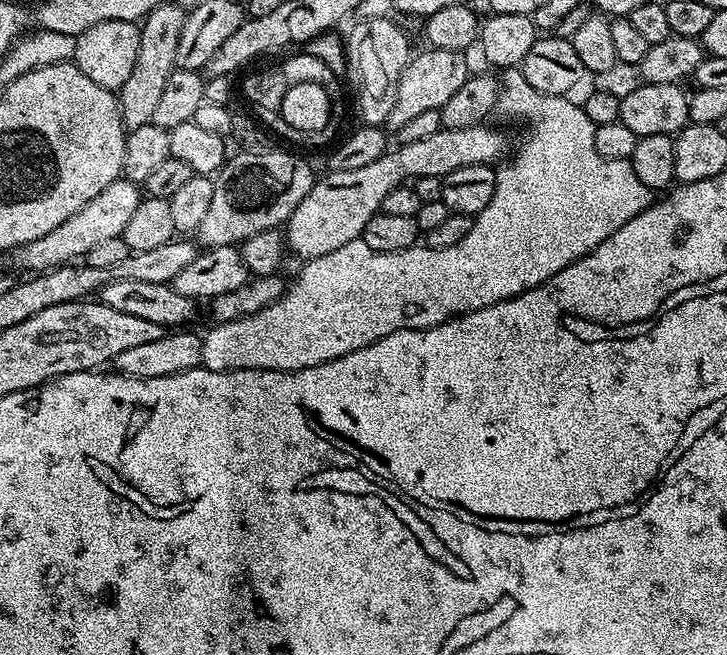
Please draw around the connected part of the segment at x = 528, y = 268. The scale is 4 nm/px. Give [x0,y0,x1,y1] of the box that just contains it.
[202,67,654,372]

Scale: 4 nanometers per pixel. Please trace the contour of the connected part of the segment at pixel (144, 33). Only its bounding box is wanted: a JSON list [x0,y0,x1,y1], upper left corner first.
[118,2,185,130]

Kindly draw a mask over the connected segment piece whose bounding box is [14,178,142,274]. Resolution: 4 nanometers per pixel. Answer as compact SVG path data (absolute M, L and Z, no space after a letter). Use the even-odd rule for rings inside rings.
M125 178L110 182L110 186L106 186L106 190L98 194L98 198L90 198L90 202L86 202L86 206L78 210L78 214L70 214L70 218L66 218L62 226L54 226L50 234L15 249L17 266L25 268L25 273L39 274L50 268L59 268L61 264L79 261L95 245L109 238L123 236L126 225L134 215L134 210L138 210L141 199L141 189Z

